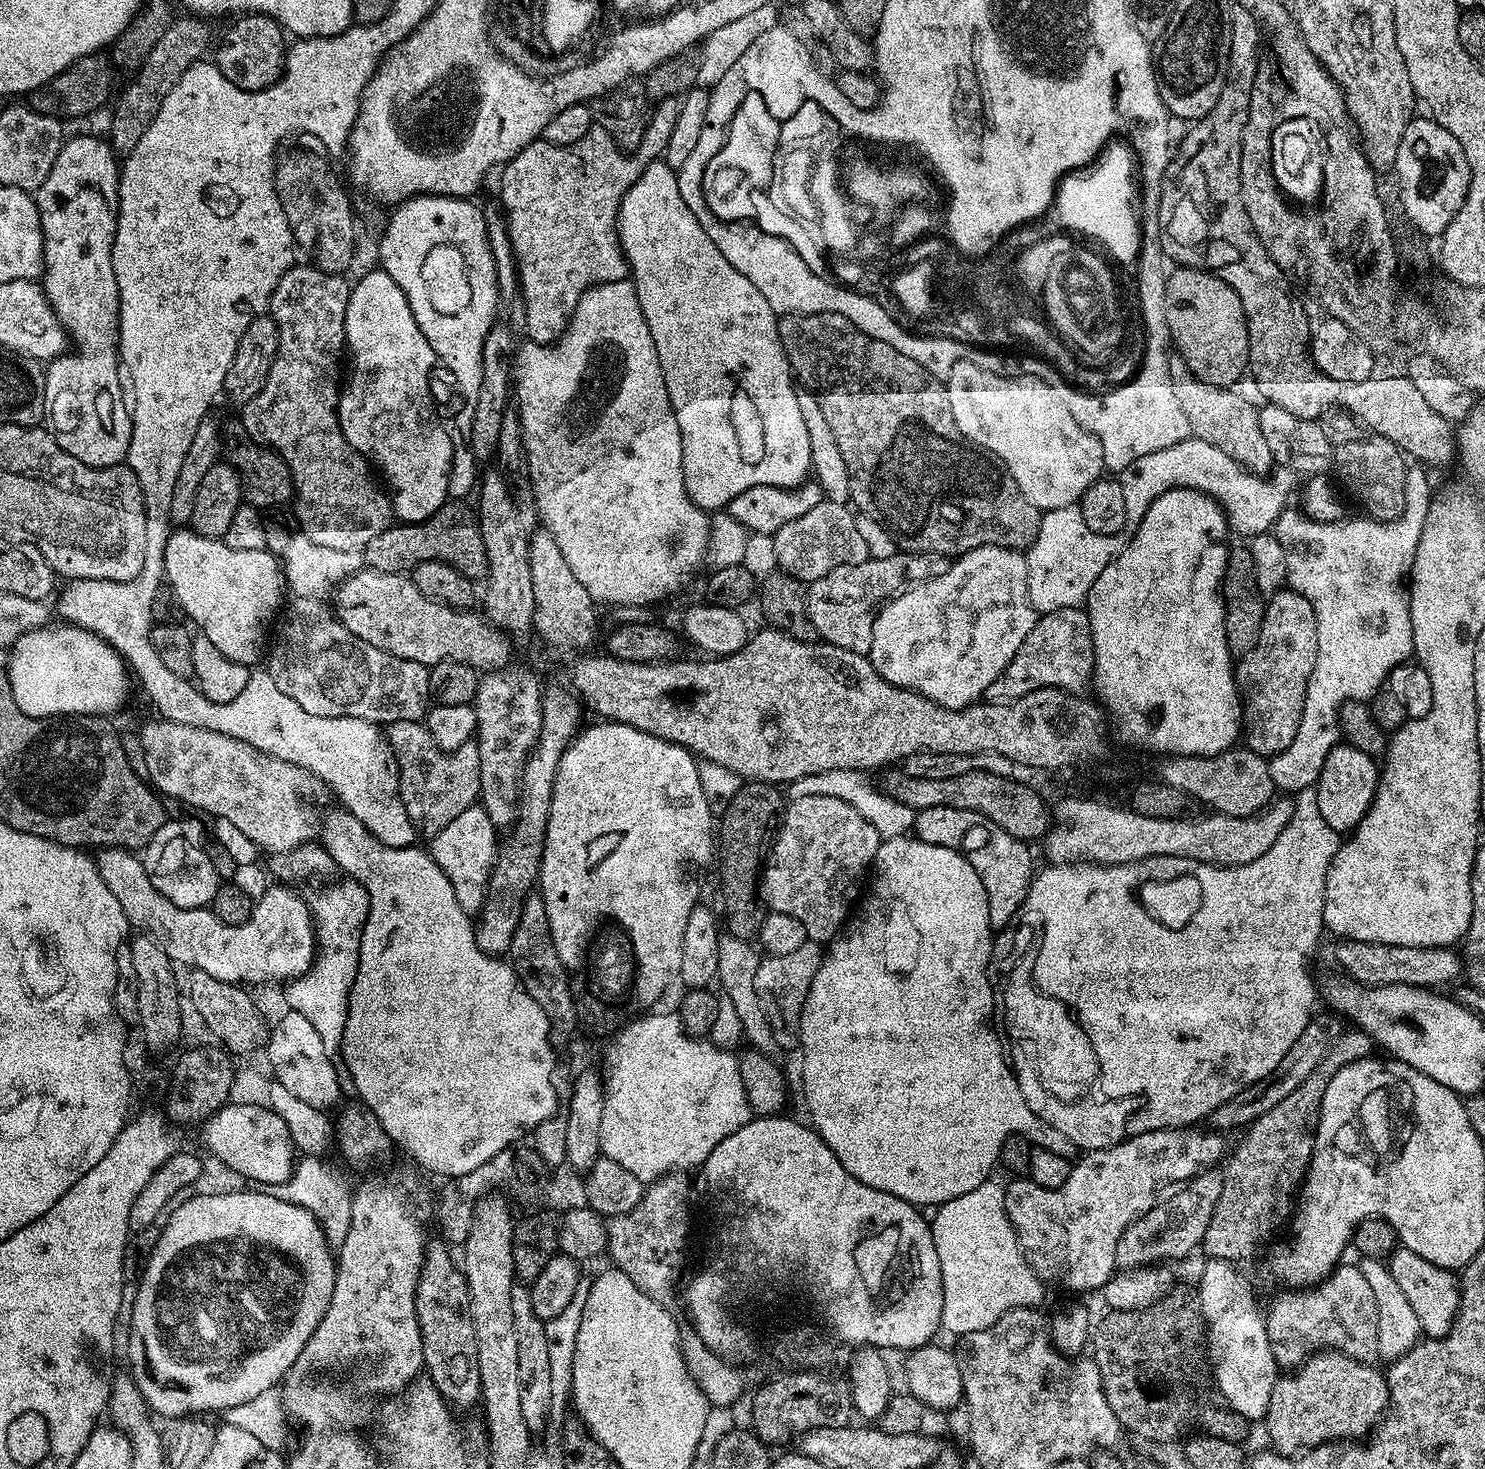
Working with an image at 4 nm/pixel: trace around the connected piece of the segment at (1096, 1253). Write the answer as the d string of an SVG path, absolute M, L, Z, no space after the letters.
M1196 1126L1150 1130L1146 1134L1128 1136L1106 1150L1081 1155L1072 1164L1070 1178L1057 1188L1043 1188L1027 1178L1013 1179L1013 1184L1009 1183L1004 1189L1004 1209L1016 1231L1020 1250L1037 1276L1049 1285L1057 1284L1072 1292L1103 1289L1105 1282L1117 1271L1118 1238L1122 1238L1124 1231L1139 1216L1150 1211L1158 1203L1158 1198L1169 1190L1225 1159L1224 1140L1220 1137L1223 1135L1216 1130L1200 1130Z

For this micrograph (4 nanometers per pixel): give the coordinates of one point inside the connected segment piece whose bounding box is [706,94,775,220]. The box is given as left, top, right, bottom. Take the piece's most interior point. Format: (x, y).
(731, 172)

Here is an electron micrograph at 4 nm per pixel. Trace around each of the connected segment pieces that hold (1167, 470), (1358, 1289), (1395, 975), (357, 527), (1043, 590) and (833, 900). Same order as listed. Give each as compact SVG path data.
M1195 438L1174 442L1174 446L1166 446L1166 450L1154 450L1154 454L1146 454L1143 458L1130 462L1126 470L1119 472L1118 479L1126 501L1128 524L1132 526L1139 524L1146 510L1150 510L1154 498L1166 494L1172 488L1198 490L1214 498L1224 509L1229 529L1235 535L1237 532L1245 538L1271 533L1280 513L1289 503L1286 485L1249 472L1247 468L1242 468L1238 462L1234 462L1230 454L1218 450L1218 446L1210 446L1210 442L1202 442Z
M1341 1263L1339 1266L1332 1269L1323 1280L1319 1281L1315 1286L1305 1287L1305 1292L1298 1292L1302 1290L1292 1290L1296 1292L1284 1292L1281 1296L1276 1296L1272 1300L1272 1305L1266 1308L1266 1319L1268 1322L1268 1337L1270 1338L1270 1350L1274 1350L1274 1358L1277 1365L1284 1370L1295 1370L1317 1350L1331 1350L1334 1352L1341 1352L1355 1360L1362 1360L1365 1362L1372 1362L1380 1355L1378 1350L1378 1302L1374 1298L1374 1290L1370 1290L1370 1282L1366 1282L1366 1278L1362 1274L1362 1270L1355 1264Z
M1340 940L1337 943L1336 960L1345 977L1378 986L1405 984L1415 988L1439 989L1439 984L1448 984L1456 975L1461 975L1460 956L1455 947L1450 948L1415 948L1414 946L1394 946L1393 944L1375 944L1357 940Z
M297 263L297 264L296 264L296 265L295 265L295 266L294 266L294 267L292 267L292 268L291 268L291 270L290 270L290 271L288 271L288 272L287 272L287 273L286 273L286 274L282 274L282 278L281 278L281 279L280 279L280 281L279 281L279 282L278 282L278 286L277 286L277 287L276 287L276 289L275 289L275 290L274 290L274 294L273 294L273 295L272 295L272 303L271 303L271 305L270 305L270 315L271 315L271 317L272 317L272 320L273 320L273 321L274 321L274 323L275 323L275 324L276 324L276 326L277 326L277 328L278 328L278 330L279 330L279 331L280 331L280 349L279 349L279 350L278 350L278 351L277 351L277 352L276 352L276 357L275 357L275 358L274 358L274 362L273 362L273 363L272 363L272 365L271 365L271 366L270 366L270 374L269 374L269 375L268 375L268 377L267 377L267 378L266 378L266 382L265 382L265 383L264 383L264 385L263 385L263 386L262 386L262 390L261 390L261 391L260 391L260 393L258 393L258 394L257 394L257 395L256 395L256 397L255 397L255 398L254 398L254 399L253 399L253 400L252 400L252 401L251 401L251 402L249 402L249 403L248 403L248 404L246 404L246 405L243 405L243 408L242 408L242 412L244 412L244 416L243 416L243 415L242 415L242 422L243 422L243 423L244 423L244 425L245 425L245 426L246 426L246 430L247 430L247 431L248 431L248 433L249 433L249 434L250 434L250 438L254 438L254 439L255 439L255 440L256 440L256 441L257 441L257 442L259 442L259 444L261 444L261 445L262 445L262 446L263 446L263 447L265 447L265 448L271 448L271 449L272 449L272 451L273 451L273 452L277 452L277 453L278 453L278 455L279 455L279 456L280 456L280 457L281 457L281 458L282 458L282 459L284 459L284 461L285 461L285 462L286 462L286 466L287 466L287 467L288 467L288 469L289 469L289 470L290 470L290 474L291 474L291 475L292 475L292 486L293 486L293 489L294 489L294 505L295 505L295 504L296 504L296 520L297 520L297 521L296 521L296 520L295 520L295 523L296 523L296 524L297 524L297 525L298 525L298 528L299 528L299 524L298 524L298 523L300 523L300 528L299 528L299 531L300 531L300 532L301 532L301 533L302 533L302 535L303 535L303 536L305 536L305 537L306 537L306 538L310 538L310 542L318 542L318 546L330 546L330 550L354 550L354 549L355 549L355 548L359 548L359 549L363 549L363 547L364 547L364 545L366 545L366 544L368 544L368 543L369 543L369 542L370 542L370 538L374 538L374 537L375 537L375 536L377 536L377 535L378 535L378 534L382 534L382 530L386 530L386 529L387 529L387 528L389 528L389 527L390 527L390 521L391 521L391 520L392 520L392 519L393 519L393 516L394 516L394 513L393 513L393 510L392 510L392 505L391 505L391 503L390 503L390 500L389 500L389 497L388 497L388 496L387 496L387 495L386 495L386 492L385 492L385 489L384 489L384 488L383 488L383 487L381 487L381 485L380 485L380 484L379 484L379 483L378 483L378 480L377 480L377 477L376 477L376 476L375 476L375 475L374 475L374 472L373 472L373 469L372 469L372 468L371 468L371 467L370 467L370 464L369 464L369 461L368 461L368 460L367 460L367 459L365 459L365 457L363 457L363 456L361 456L361 455L360 455L360 453L358 453L358 452L356 452L356 451L355 451L355 450L353 450L353 448L352 448L352 447L351 447L351 446L350 446L350 442L346 442L346 438L345 438L345 437L344 437L344 435L343 435L343 434L342 434L342 430L341 430L341 429L340 429L340 423L339 423L339 422L338 422L338 418L337 418L337 417L336 417L336 404L337 404L337 402L339 402L339 401L340 401L340 389L341 389L341 387L342 387L342 372L341 372L341 376L340 376L340 355L342 355L342 354L343 354L343 355L345 355L345 352L346 352L346 345L345 345L345 343L344 343L344 323L345 323L345 322L346 322L346 302L347 302L347 301L348 301L348 293L349 293L349 291L350 291L350 284L349 284L349 281L347 281L347 282L346 282L346 281L344 281L344 279L345 279L345 277L344 277L344 276L343 276L343 275L340 275L340 274L337 274L337 273L334 273L334 272L324 272L324 271L323 271L323 270L321 270L321 269L320 269L320 268L318 268L318 267L315 267L315 266L309 266L309 265L308 265L308 264L307 264L307 263L304 263L304 264L300 264L300 263Z
M1047 509L1041 515L1038 534L1034 538L1034 542L1026 550L1028 558L1028 597L1037 613L1040 614L1081 607L1087 601L1088 591L1092 589L1094 582L1098 582L1098 574L1102 574L1102 570L1106 570L1106 566L1110 566L1110 562L1114 562L1114 558L1118 554L1122 554L1122 550L1128 544L1127 535L1103 536L1102 534L1094 534L1086 527L1079 529L1080 540L1064 540L1064 516L1066 516L1065 509Z
M806 794L806 798L789 799L784 809L784 819L772 842L772 851L766 856L760 877L759 895L771 911L798 918L798 922L806 926L809 940L831 941L845 927L861 895L860 883L863 880L865 883L881 843L882 837L878 830L874 830L874 826L870 826L870 822L866 822L866 818L862 818L862 814L858 814L858 810L850 806L850 802L842 802L842 798Z

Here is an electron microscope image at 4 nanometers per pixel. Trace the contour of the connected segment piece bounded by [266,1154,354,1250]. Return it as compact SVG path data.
M305 1155L303 1158L297 1159L292 1176L281 1184L269 1184L266 1191L274 1198L282 1198L282 1202L290 1202L302 1206L306 1210L310 1210L310 1214L314 1214L314 1218L324 1225L324 1236L328 1239L329 1245L333 1249L340 1249L342 1242L346 1242L346 1233L350 1231L350 1210L352 1209L352 1193L353 1185L348 1185L348 1180L335 1168L332 1164L323 1164L325 1161L319 1156Z

